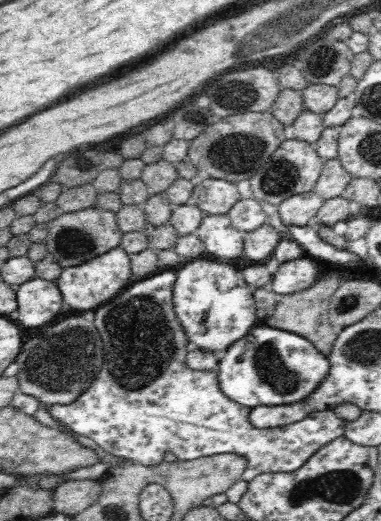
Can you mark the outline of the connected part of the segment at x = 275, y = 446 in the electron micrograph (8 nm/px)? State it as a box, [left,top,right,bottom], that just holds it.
[49,268,344,483]

